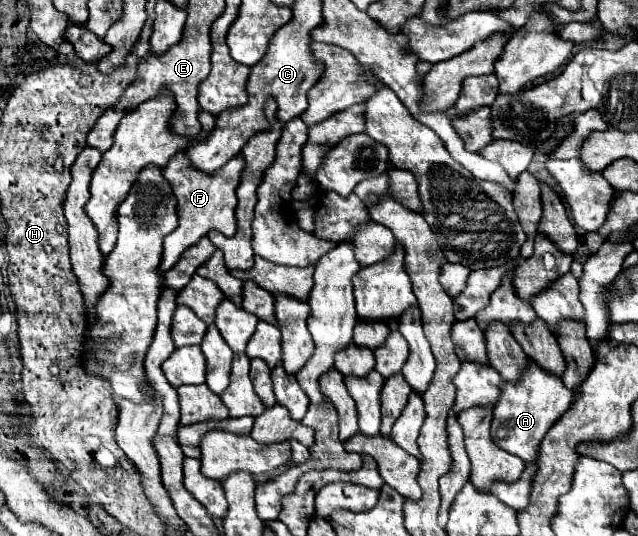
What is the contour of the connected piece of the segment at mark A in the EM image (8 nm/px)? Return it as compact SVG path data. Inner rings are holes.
M532 364L532 368L528 368L520 384L506 382L502 388L500 400L494 408L494 420L492 420L494 444L522 458L526 464L534 464L538 460L538 448L542 438L552 428L552 424L570 408L572 398L574 392L564 388L560 378L548 376L548 372L540 372L540 368Z

